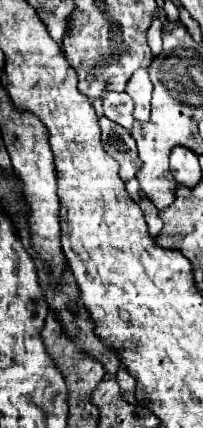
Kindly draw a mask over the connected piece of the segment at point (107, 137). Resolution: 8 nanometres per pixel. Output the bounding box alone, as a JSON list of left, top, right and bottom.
[101,117,141,181]

